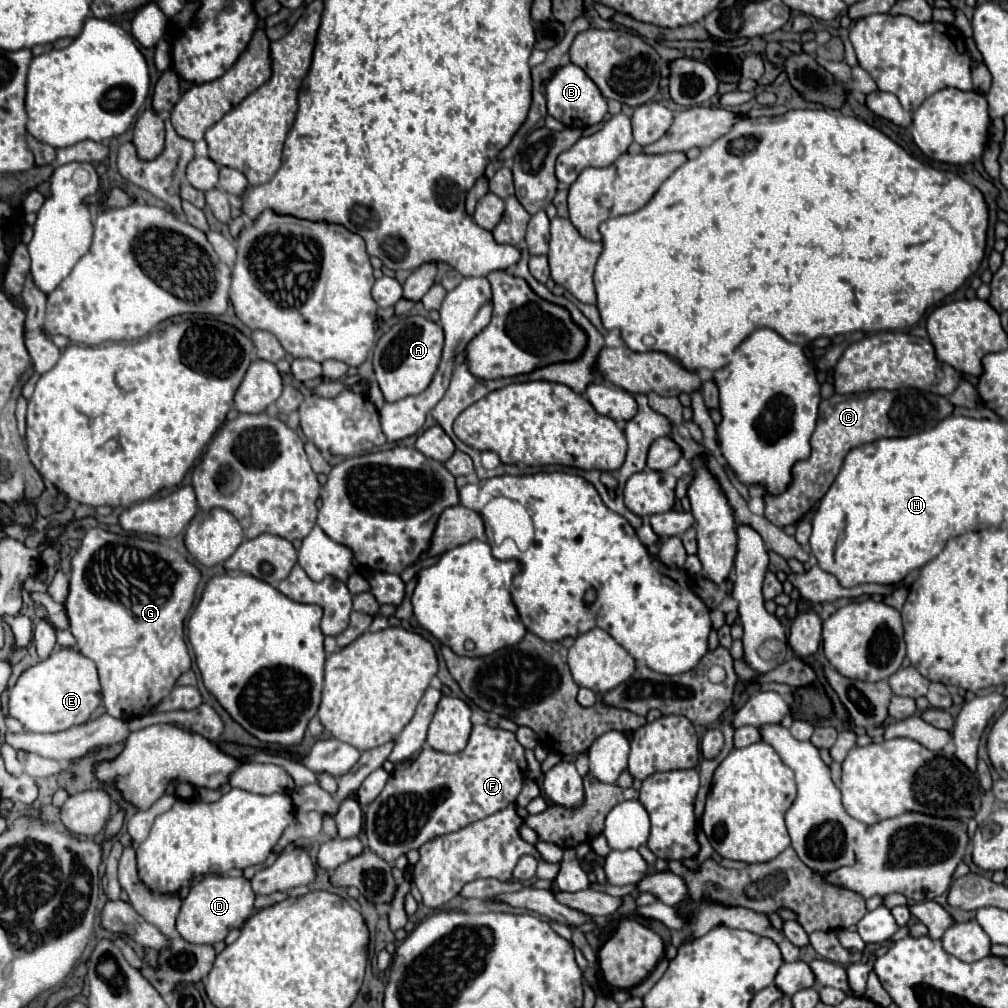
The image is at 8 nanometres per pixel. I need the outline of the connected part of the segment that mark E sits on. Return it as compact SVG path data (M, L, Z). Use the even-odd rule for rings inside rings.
M60 649L20 675L14 689L10 689L8 715L16 717L28 731L58 733L88 721L100 703L102 697L96 665L78 649Z

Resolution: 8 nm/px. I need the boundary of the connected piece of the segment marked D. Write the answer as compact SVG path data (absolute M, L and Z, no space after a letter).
M206 877L202 883L194 885L186 899L182 901L182 909L178 913L176 931L188 943L218 943L224 941L228 929L242 927L244 921L252 913L254 893L250 881L244 877Z

